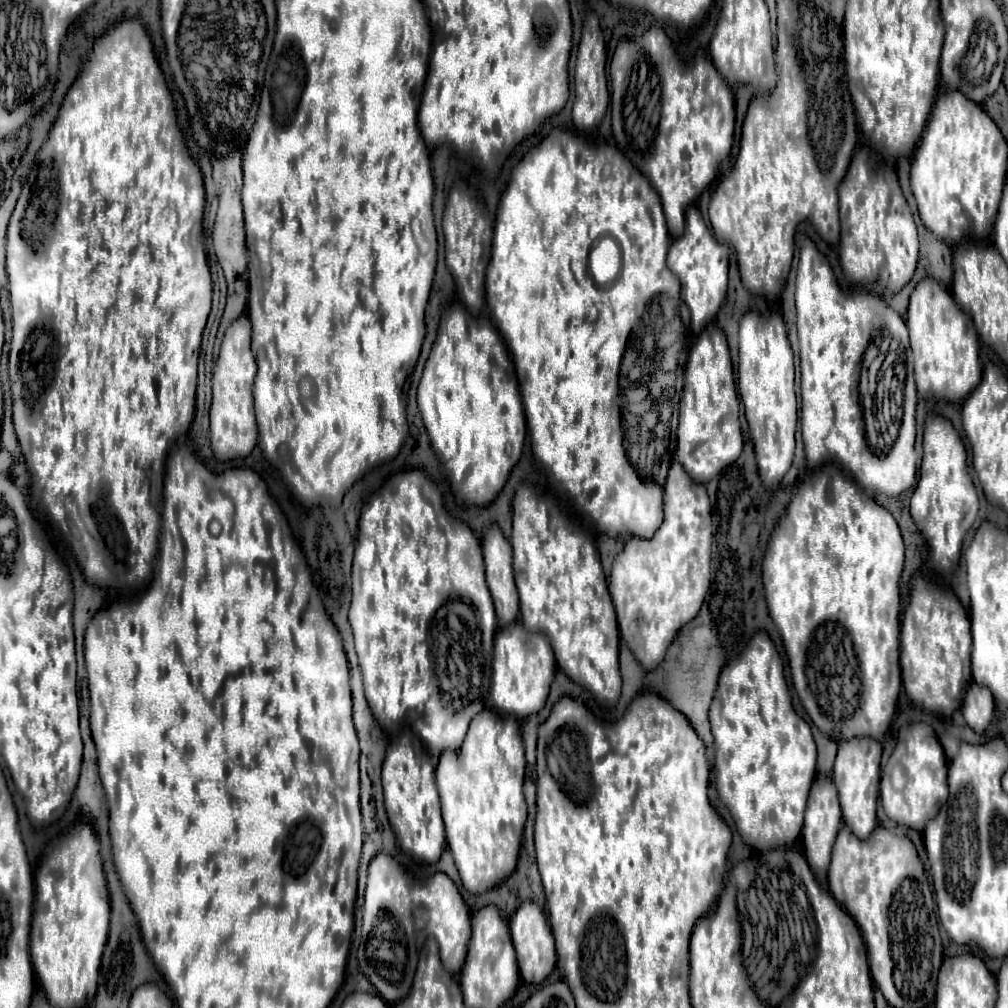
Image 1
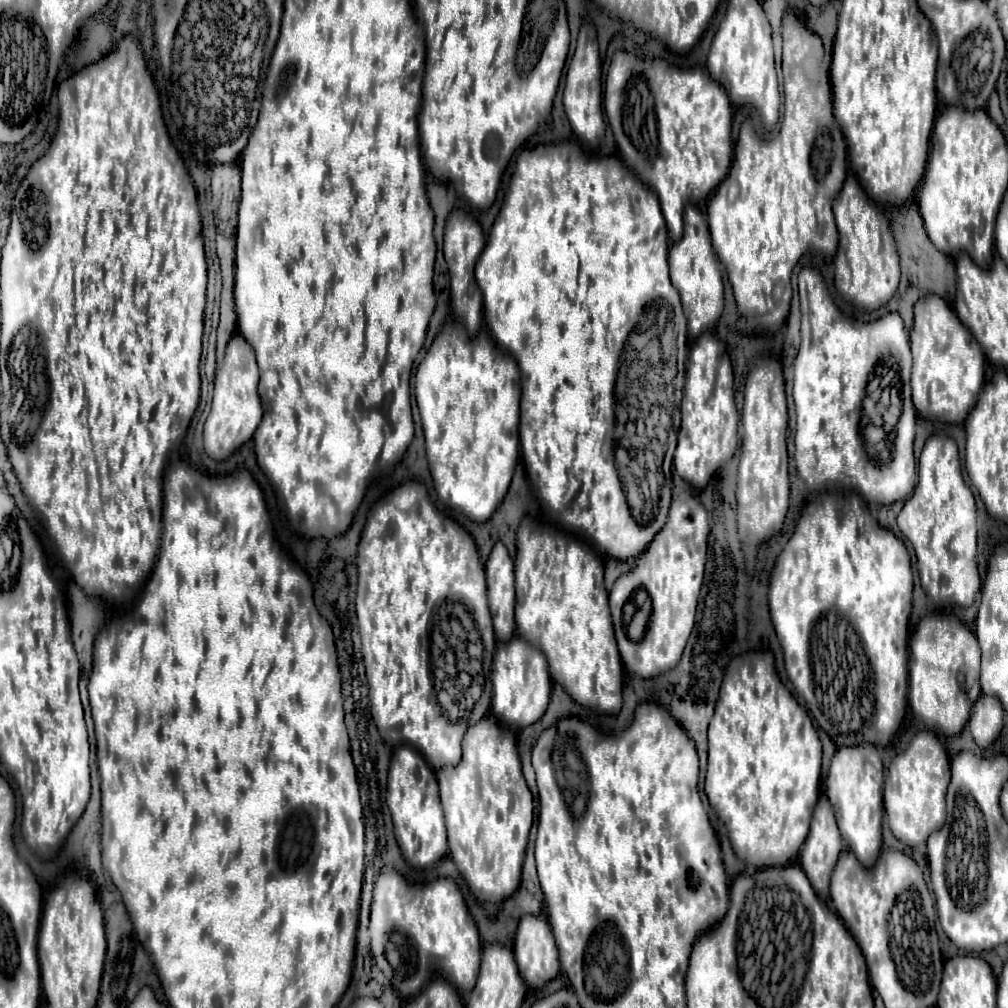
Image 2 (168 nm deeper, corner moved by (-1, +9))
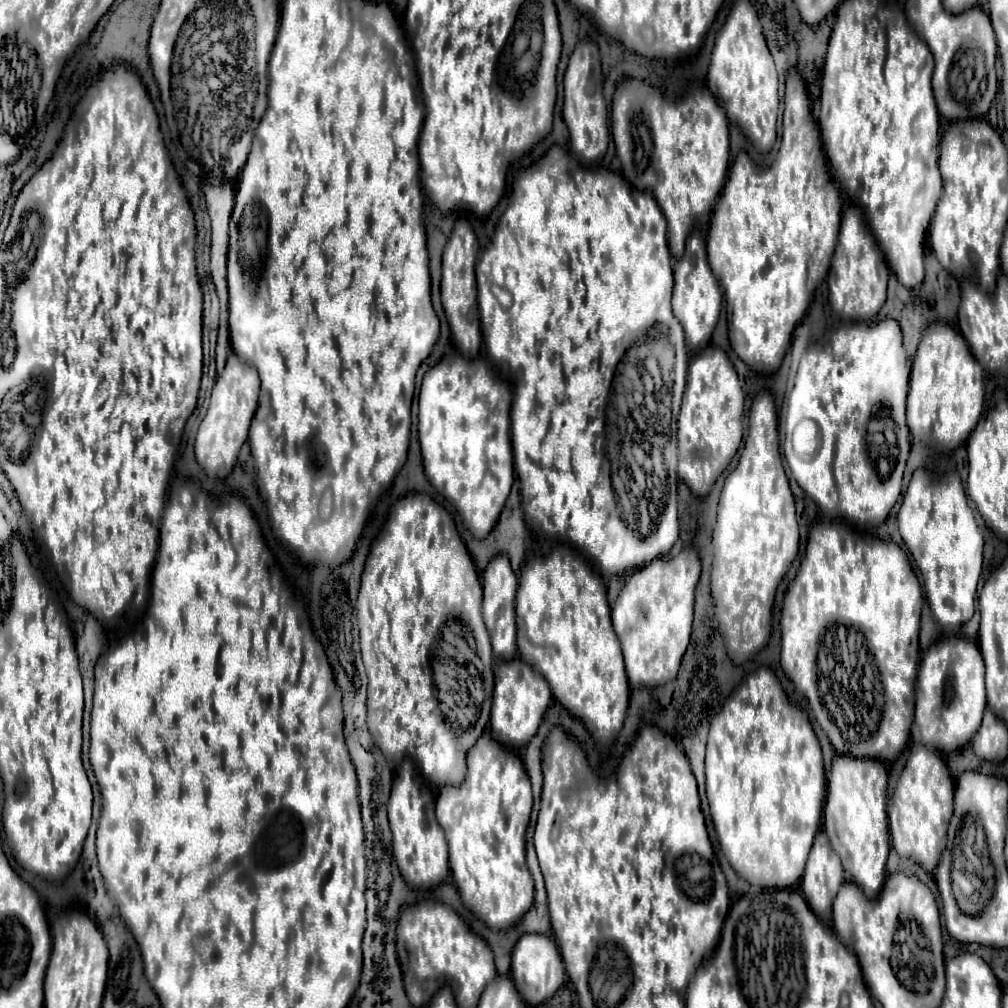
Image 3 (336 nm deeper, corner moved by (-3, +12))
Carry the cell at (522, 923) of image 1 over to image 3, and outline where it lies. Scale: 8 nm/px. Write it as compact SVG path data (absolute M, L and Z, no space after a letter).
M544 933L522 935L512 951L512 971L510 973L526 1003L538 1005L546 1001L548 997L552 997L558 991L558 987L562 987L564 983L564 963L558 953L556 941Z

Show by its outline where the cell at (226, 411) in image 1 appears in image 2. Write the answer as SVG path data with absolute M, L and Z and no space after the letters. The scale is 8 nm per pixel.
M240 334L232 336L226 348L224 364L216 370L212 410L204 424L204 450L214 460L228 458L244 442L248 442L262 420L262 406L258 396L258 364L252 348Z

